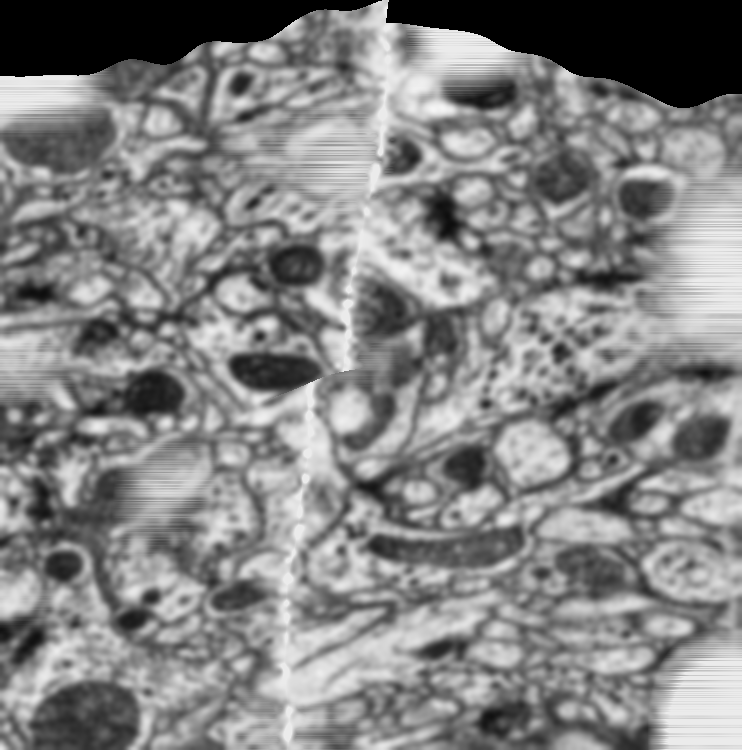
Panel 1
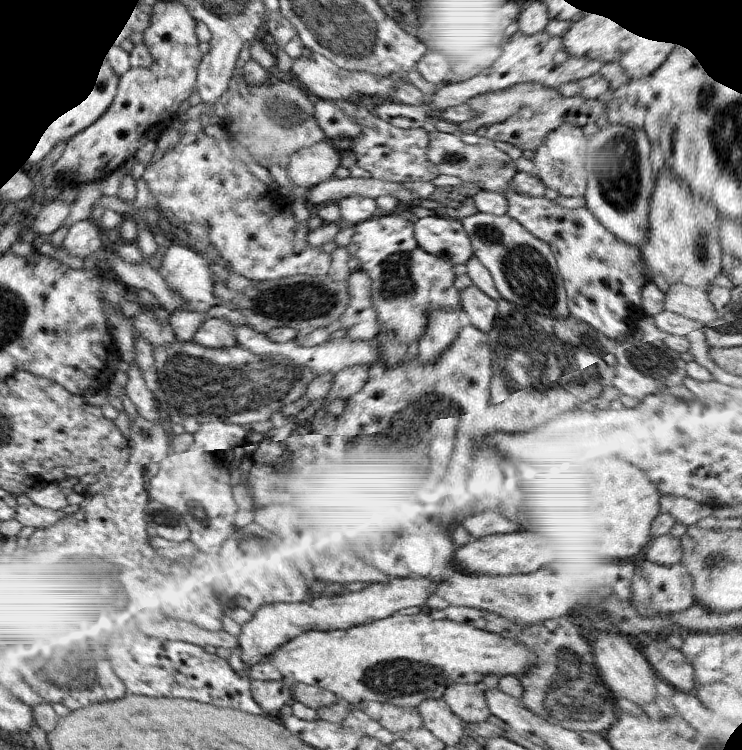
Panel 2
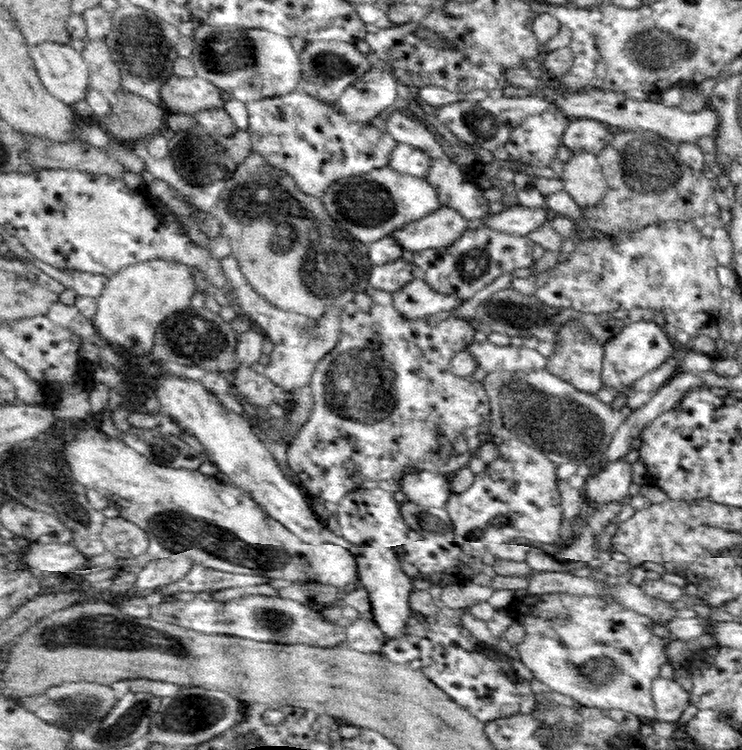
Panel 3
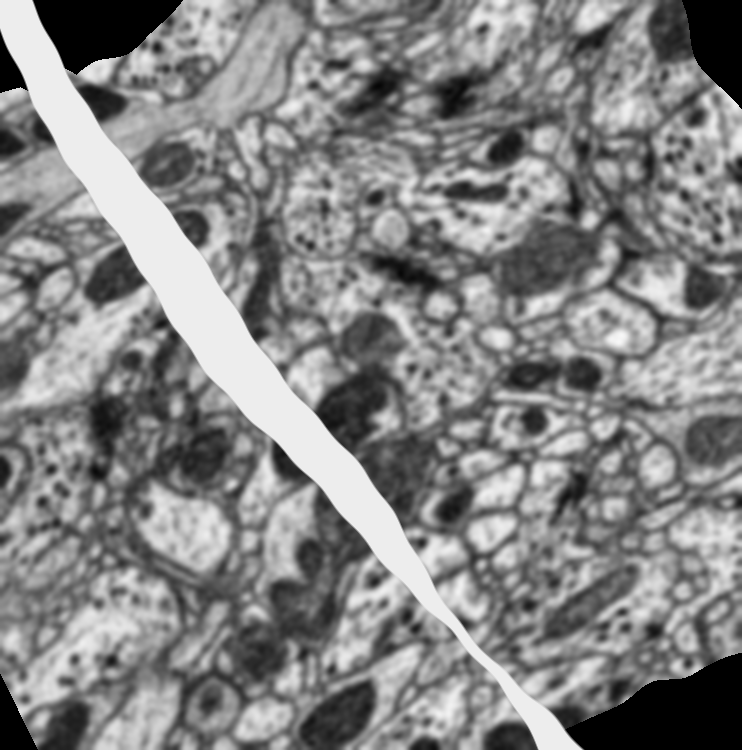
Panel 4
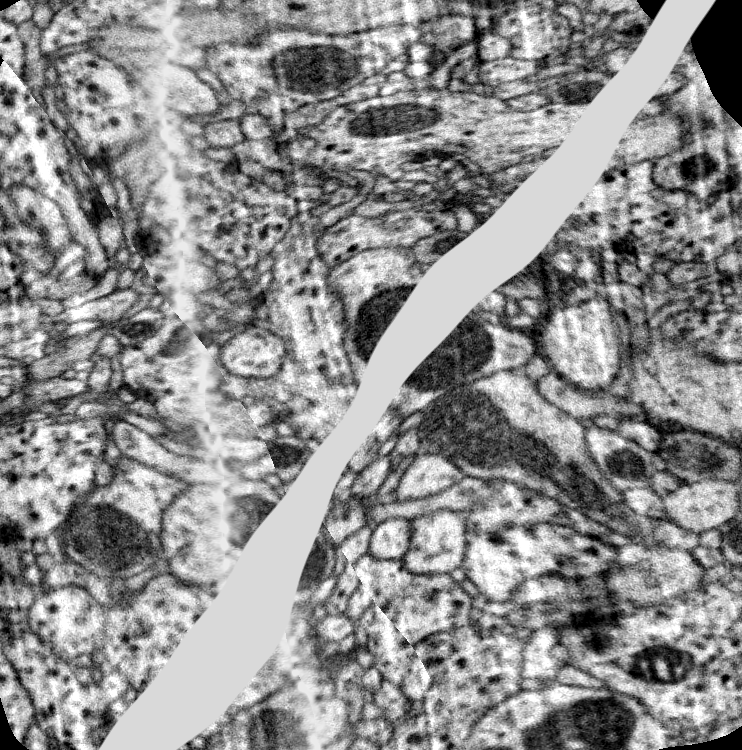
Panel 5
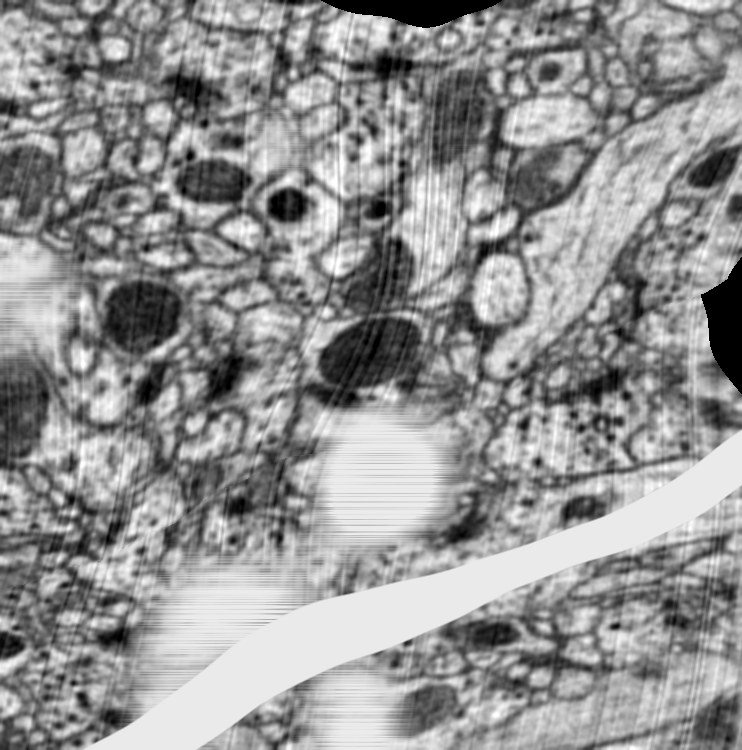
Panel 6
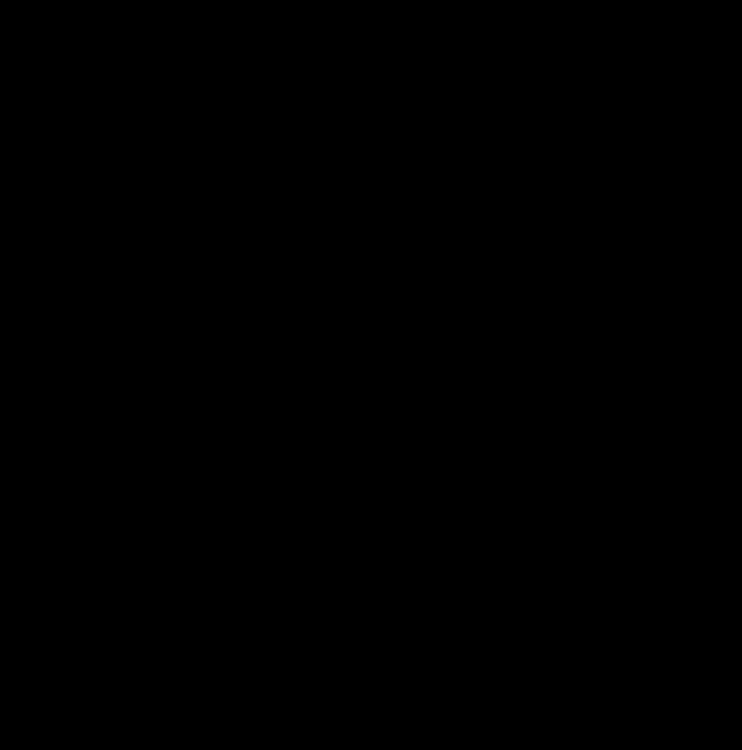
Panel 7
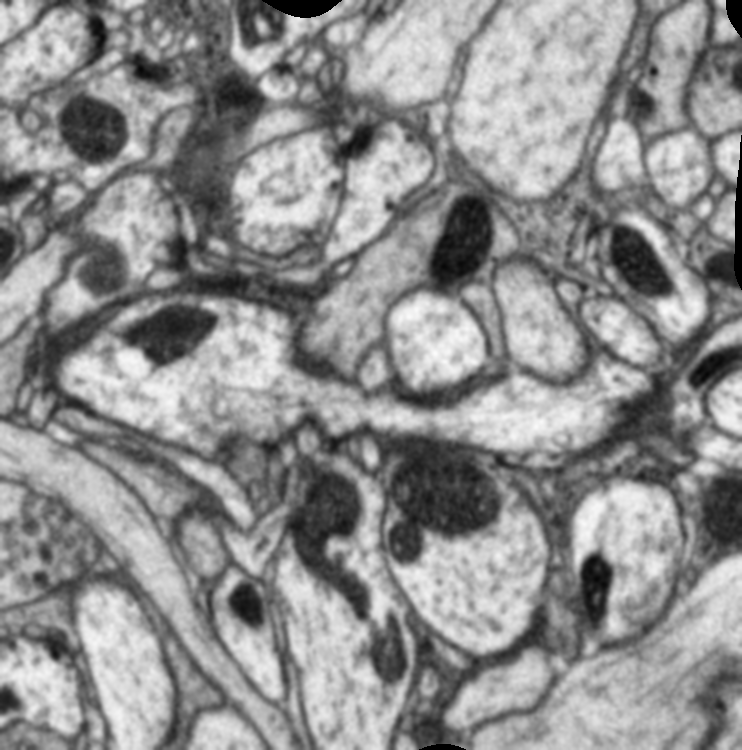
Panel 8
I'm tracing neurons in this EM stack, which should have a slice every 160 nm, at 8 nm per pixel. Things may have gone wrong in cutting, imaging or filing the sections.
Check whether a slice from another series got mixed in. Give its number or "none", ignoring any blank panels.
8

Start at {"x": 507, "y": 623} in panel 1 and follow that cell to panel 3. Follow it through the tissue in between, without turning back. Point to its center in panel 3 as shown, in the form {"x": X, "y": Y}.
{"x": 124, "y": 538}

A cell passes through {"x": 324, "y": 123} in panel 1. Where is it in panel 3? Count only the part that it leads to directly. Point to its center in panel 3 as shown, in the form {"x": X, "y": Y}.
{"x": 378, "y": 89}

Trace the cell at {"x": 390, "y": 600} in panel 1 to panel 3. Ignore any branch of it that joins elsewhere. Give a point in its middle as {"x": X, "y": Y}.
{"x": 388, "y": 403}

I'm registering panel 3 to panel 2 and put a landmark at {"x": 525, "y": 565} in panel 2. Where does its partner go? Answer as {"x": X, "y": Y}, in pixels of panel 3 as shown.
{"x": 174, "y": 391}

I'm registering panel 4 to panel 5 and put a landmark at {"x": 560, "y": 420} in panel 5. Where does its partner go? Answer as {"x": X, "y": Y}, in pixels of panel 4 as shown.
{"x": 270, "y": 580}

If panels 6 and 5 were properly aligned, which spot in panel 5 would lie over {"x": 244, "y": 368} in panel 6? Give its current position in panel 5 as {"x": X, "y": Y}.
{"x": 303, "y": 396}

